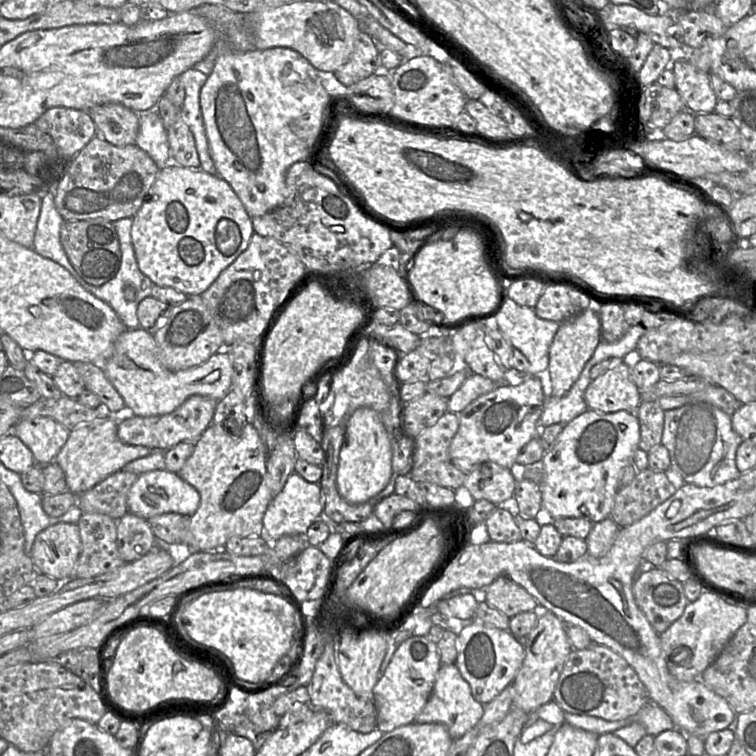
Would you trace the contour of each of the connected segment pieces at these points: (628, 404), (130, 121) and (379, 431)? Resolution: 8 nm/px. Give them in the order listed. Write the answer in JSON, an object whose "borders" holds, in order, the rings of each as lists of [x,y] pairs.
{"borders":[[[[622,362],[592,380],[584,400],[588,409],[598,413],[636,413],[642,399],[641,391],[631,380],[630,363]]],[[[107,103],[89,111],[97,132],[117,147],[135,145],[139,132],[139,114],[121,104]]],[[[358,408],[351,415],[339,454],[336,484],[340,496],[350,504],[361,504],[379,494],[392,475],[392,448],[378,412]]]]}

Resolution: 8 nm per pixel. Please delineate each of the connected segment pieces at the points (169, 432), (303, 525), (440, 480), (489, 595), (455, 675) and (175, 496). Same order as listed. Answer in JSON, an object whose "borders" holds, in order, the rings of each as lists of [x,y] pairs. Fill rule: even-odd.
{"borders":[[[[194,395],[166,415],[152,417],[132,415],[118,421],[117,436],[125,444],[144,446],[153,450],[168,450],[180,442],[195,442],[212,424],[217,403],[218,401],[210,397]]],[[[293,472],[287,479],[282,491],[269,503],[263,525],[266,537],[276,541],[284,535],[305,535],[309,526],[324,511],[324,496],[319,483],[310,483],[298,473]]],[[[447,411],[433,426],[426,428],[414,438],[412,457],[414,465],[410,476],[416,482],[431,482],[439,486],[461,490],[466,474],[459,470],[450,460],[449,447],[459,428],[458,415]]],[[[500,576],[485,588],[486,602],[509,618],[533,611],[537,600],[509,577]]],[[[455,663],[441,665],[432,693],[416,716],[416,723],[441,723],[446,726],[451,738],[457,739],[477,725],[484,713],[484,705],[472,695],[469,683],[463,678]]],[[[154,470],[142,473],[129,490],[128,512],[149,519],[163,513],[178,513],[192,516],[200,504],[200,494],[196,488],[183,480],[178,474],[167,470]]]]}

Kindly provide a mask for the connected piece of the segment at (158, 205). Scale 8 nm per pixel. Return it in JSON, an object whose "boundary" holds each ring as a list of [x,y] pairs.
{"boundary":[[[180,165],[160,169],[147,198],[133,217],[131,240],[140,271],[154,285],[199,296],[244,252],[254,234],[253,222],[230,184],[219,175]]]}

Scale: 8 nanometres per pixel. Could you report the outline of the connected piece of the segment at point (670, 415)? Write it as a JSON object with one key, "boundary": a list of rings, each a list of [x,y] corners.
{"boundary":[[[697,402],[664,412],[664,429],[661,444],[669,452],[670,469],[676,471],[687,484],[714,487],[736,479],[741,473],[736,467],[736,451],[743,439],[733,430],[731,416],[707,403]]]}

